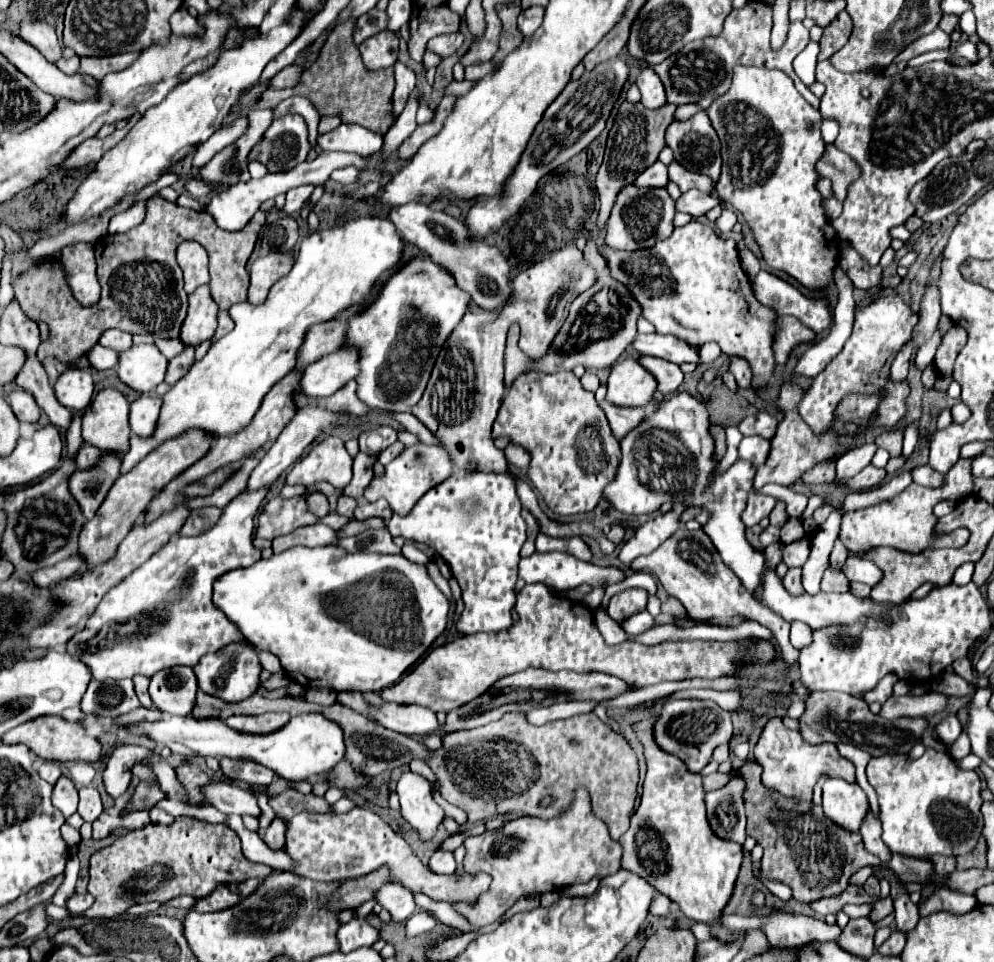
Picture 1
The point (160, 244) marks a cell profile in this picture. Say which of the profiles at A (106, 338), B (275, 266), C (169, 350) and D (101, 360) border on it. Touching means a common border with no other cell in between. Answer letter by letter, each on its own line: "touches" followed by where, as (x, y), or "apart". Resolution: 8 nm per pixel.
A: touches (114, 327)
B: touches (249, 284)
C: touches (166, 338)
D: touches (90, 349)

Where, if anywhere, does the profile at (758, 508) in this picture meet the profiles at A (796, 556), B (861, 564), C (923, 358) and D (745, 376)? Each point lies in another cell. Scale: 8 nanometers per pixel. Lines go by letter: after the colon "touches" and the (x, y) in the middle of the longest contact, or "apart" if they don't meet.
A: apart
B: apart
C: apart
D: apart

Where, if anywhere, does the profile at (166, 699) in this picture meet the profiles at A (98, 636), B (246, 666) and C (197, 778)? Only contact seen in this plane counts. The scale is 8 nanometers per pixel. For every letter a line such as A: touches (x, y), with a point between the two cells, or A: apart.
A: touches (171, 667)
B: touches (196, 678)
C: apart

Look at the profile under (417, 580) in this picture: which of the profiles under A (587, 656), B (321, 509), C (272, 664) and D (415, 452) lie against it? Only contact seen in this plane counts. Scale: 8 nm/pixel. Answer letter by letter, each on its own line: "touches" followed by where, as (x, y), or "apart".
A: touches (390, 685)
B: apart
C: touches (274, 655)
D: apart

